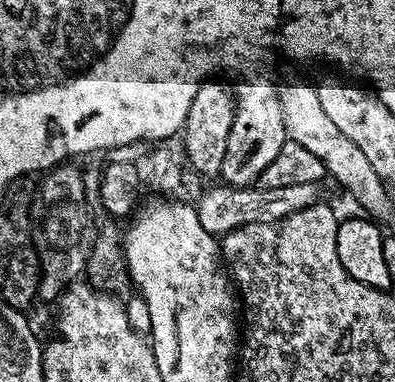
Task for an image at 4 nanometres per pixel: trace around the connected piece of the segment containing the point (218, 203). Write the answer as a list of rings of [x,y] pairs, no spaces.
[[[315,183],[277,187],[276,189],[248,186],[237,188],[228,184],[220,184],[209,189],[197,200],[196,208],[201,226],[214,236],[224,236],[243,225],[253,225],[257,222],[279,221],[297,210],[307,209],[309,205],[318,203],[320,187]]]

